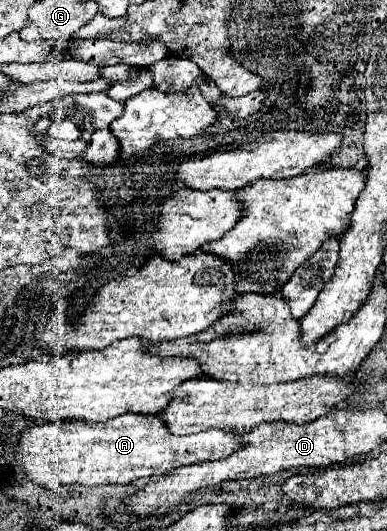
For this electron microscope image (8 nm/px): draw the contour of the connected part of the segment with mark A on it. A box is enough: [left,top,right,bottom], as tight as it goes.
[16,413,240,489]

